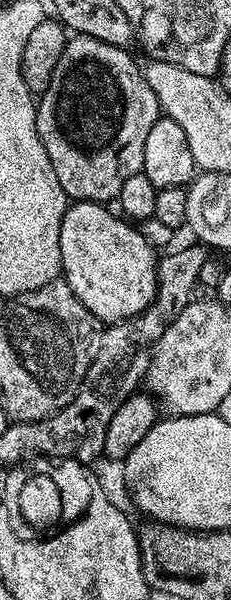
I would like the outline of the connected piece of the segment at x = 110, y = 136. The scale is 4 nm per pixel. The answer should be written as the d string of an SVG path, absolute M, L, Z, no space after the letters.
M68 37L65 52L61 52L61 60L53 68L53 80L49 80L49 88L38 99L35 115L41 144L45 144L49 160L53 160L53 172L57 172L61 188L75 202L114 203L125 180L142 171L145 139L149 128L161 117L159 101L153 88L149 88L140 63L135 63L127 53L124 47L102 43L99 39Z

